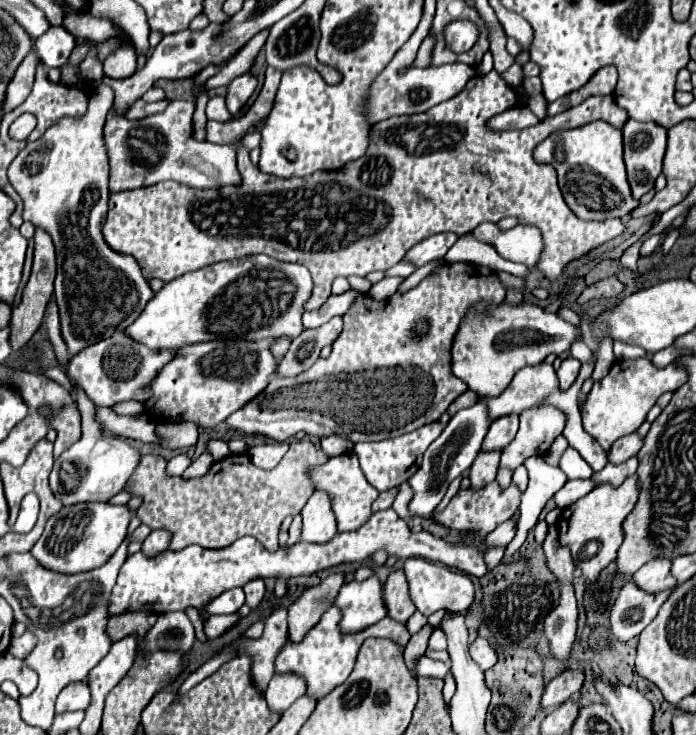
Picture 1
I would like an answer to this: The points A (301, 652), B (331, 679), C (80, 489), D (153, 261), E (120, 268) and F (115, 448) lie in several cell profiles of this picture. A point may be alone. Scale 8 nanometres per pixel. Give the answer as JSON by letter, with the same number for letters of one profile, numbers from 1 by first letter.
{"A":1,"B":1,"C":2,"D":3,"E":4,"F":2}

